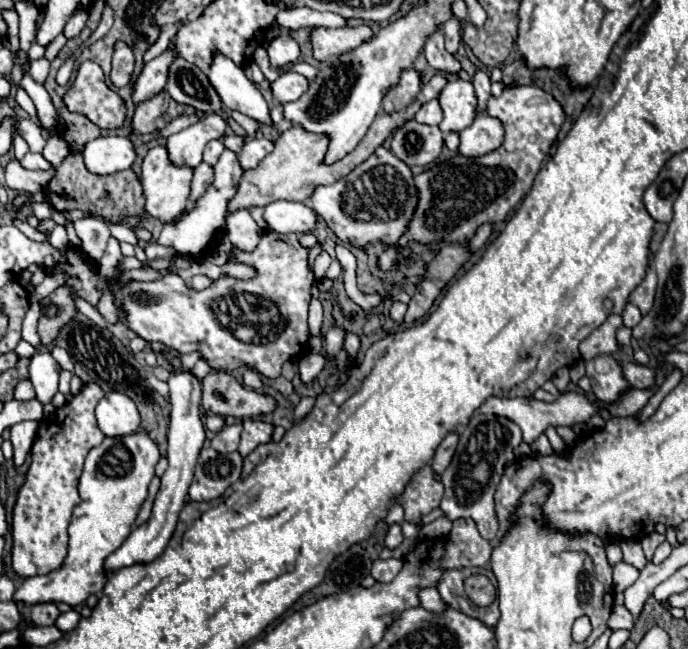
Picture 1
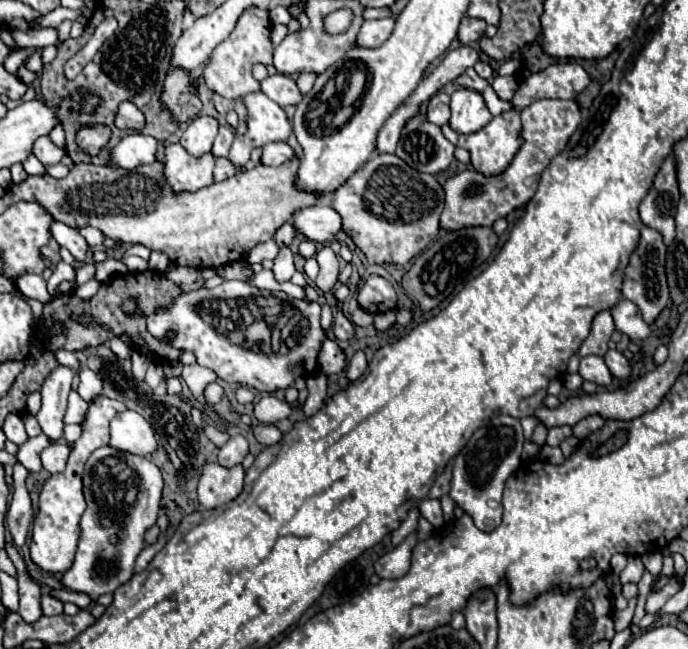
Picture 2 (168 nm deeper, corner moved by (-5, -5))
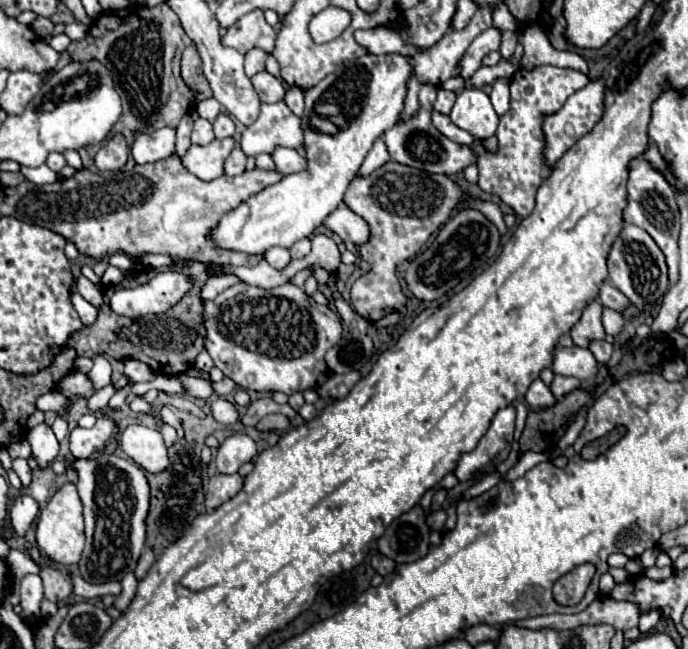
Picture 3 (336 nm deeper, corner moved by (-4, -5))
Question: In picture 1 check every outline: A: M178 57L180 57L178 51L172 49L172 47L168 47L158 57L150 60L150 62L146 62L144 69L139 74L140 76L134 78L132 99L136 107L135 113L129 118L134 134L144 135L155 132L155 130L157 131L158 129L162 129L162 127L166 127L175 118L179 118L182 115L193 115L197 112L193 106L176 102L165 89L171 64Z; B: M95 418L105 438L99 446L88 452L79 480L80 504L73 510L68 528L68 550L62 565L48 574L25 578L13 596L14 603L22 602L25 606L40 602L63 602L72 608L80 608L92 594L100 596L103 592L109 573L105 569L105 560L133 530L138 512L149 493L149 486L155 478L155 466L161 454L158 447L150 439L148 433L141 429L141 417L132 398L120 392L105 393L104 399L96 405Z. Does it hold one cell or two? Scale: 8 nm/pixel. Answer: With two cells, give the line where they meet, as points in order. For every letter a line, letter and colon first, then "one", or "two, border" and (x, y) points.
A: two, border (164, 89), (140, 101), (136, 106)
B: two, border (141, 431), (127, 435), (105, 437)

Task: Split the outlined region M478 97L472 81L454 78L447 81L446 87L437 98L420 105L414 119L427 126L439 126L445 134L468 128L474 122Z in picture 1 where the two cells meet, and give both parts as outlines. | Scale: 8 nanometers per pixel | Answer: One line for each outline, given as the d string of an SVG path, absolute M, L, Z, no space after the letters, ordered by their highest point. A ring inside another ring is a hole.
M458 77L447 81L437 99L443 110L443 120L439 127L444 134L460 133L474 122L478 113L478 97L472 81Z
M433 98L433 100L420 105L414 119L422 124L427 124L427 126L439 126L443 120L443 110L440 107L440 101L437 98Z

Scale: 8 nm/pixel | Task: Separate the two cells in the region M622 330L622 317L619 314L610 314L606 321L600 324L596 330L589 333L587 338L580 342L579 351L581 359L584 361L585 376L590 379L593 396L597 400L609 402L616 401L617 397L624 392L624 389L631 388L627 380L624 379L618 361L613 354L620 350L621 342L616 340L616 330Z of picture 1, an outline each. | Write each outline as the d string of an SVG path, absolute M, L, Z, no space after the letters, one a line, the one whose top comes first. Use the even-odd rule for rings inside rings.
M610 314L605 322L580 342L581 359L590 360L600 355L613 355L619 351L621 342L618 344L616 340L618 328L623 328L621 315Z
M600 355L583 361L585 376L590 379L591 390L597 400L616 401L624 389L631 388L614 356Z

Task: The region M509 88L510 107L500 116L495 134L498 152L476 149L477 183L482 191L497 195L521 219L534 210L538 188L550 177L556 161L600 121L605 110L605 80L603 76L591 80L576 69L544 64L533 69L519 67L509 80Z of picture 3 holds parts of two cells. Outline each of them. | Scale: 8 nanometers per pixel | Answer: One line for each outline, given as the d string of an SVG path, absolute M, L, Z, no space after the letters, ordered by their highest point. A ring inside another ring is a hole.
M546 64L533 69L519 67L510 78L510 107L505 115L500 116L495 134L499 144L498 152L488 153L483 149L476 149L479 172L477 183L482 191L497 195L510 206L518 219L526 218L532 213L538 188L555 168L544 157L544 117L560 111L568 97L586 87L590 81L589 76L576 69Z
M599 76L591 80L586 87L579 89L568 97L560 111L544 117L542 129L545 136L544 157L547 163L555 166L556 161L571 149L581 137L588 135L600 121L605 110L605 80Z

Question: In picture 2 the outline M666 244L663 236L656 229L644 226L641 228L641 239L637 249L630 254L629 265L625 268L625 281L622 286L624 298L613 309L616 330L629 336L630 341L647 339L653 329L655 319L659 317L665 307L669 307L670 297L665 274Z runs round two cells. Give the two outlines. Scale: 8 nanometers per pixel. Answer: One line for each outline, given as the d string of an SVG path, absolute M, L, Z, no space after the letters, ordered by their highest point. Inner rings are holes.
M644 226L641 228L641 239L637 249L630 254L629 265L625 268L625 281L622 293L625 299L637 305L643 320L653 327L655 319L659 317L665 307L669 307L670 297L665 274L666 244L663 236L656 229Z
M622 298L622 301L619 301L610 311L616 330L621 334L625 333L632 342L647 339L654 330L653 327L645 323L637 305L628 299Z

